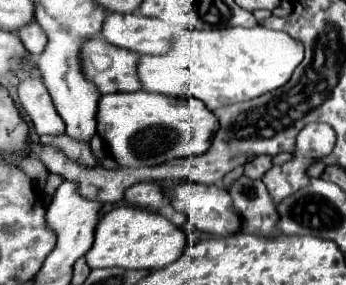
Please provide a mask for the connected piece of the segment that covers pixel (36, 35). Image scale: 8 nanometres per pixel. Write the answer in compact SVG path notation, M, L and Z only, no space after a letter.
M36 21L26 25L24 29L18 29L18 37L24 43L24 47L30 51L32 57L38 57L44 51L46 33L44 33L44 29L40 29L40 25Z

